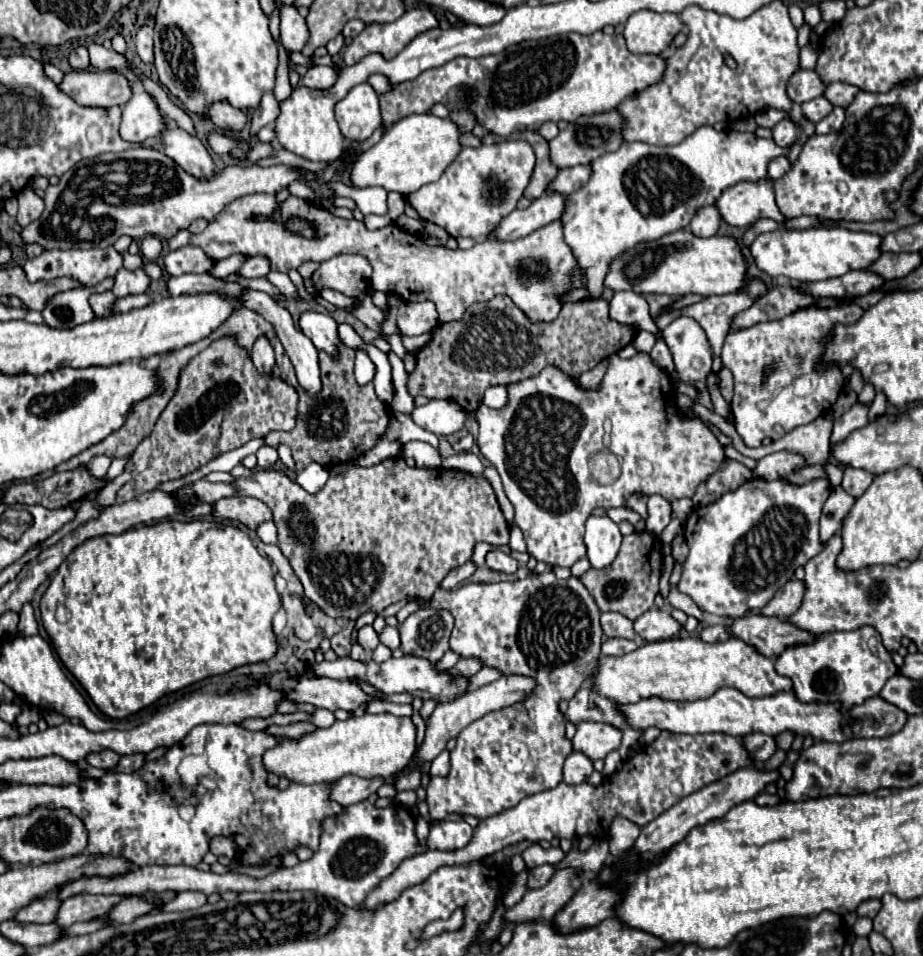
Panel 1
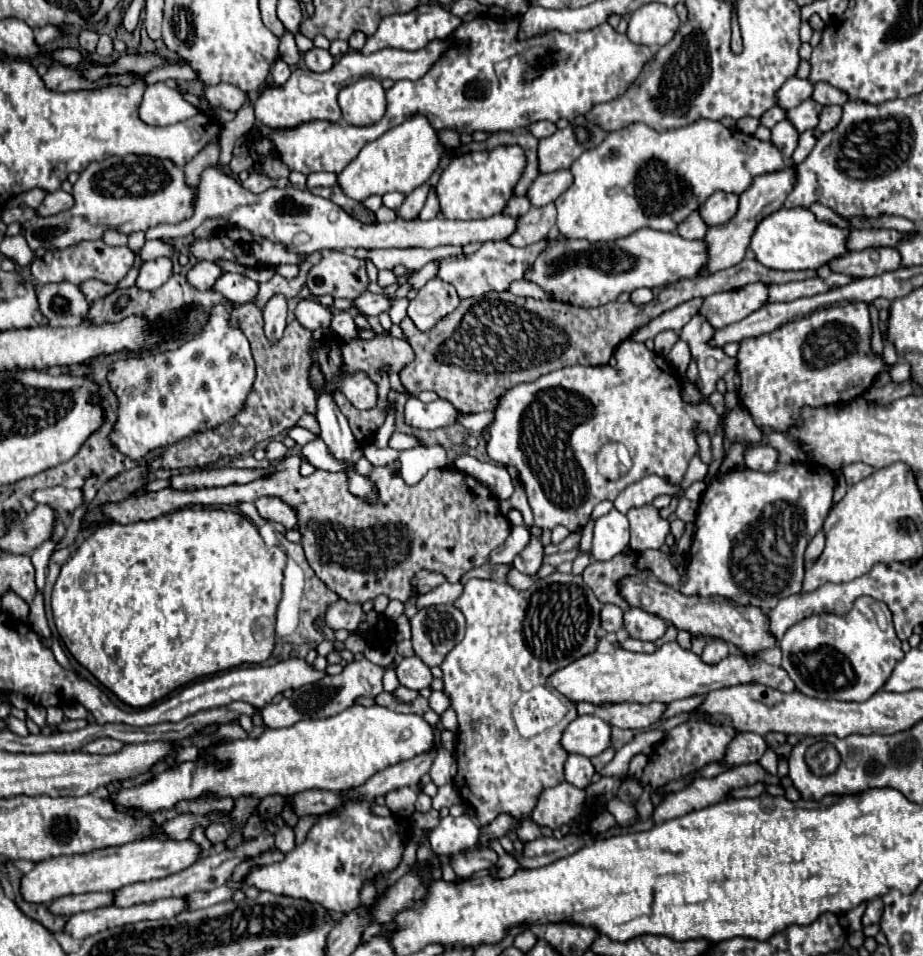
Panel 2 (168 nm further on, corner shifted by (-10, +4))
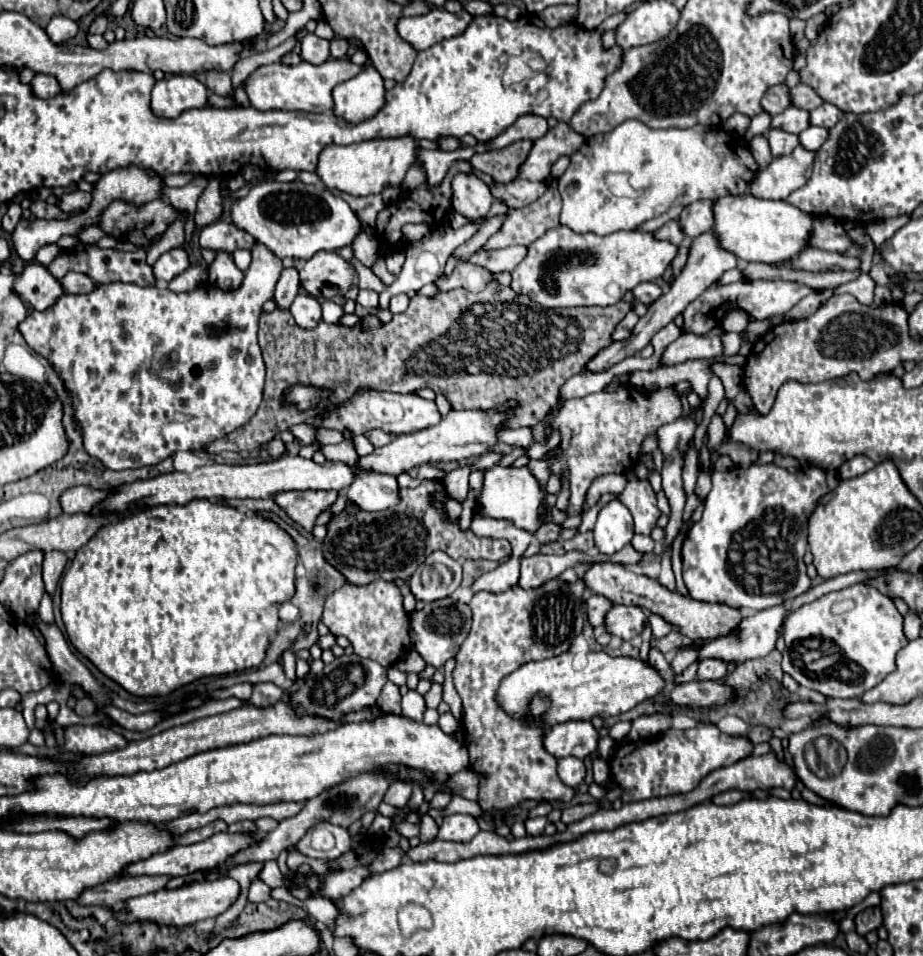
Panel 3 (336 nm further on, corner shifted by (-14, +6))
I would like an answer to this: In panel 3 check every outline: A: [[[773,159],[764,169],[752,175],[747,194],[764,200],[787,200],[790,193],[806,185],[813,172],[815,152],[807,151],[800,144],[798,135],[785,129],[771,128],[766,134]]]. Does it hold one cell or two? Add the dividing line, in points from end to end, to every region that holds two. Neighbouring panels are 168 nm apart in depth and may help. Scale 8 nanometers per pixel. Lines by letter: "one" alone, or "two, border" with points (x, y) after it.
A: two, border (801, 144), (787, 154), (773, 158)

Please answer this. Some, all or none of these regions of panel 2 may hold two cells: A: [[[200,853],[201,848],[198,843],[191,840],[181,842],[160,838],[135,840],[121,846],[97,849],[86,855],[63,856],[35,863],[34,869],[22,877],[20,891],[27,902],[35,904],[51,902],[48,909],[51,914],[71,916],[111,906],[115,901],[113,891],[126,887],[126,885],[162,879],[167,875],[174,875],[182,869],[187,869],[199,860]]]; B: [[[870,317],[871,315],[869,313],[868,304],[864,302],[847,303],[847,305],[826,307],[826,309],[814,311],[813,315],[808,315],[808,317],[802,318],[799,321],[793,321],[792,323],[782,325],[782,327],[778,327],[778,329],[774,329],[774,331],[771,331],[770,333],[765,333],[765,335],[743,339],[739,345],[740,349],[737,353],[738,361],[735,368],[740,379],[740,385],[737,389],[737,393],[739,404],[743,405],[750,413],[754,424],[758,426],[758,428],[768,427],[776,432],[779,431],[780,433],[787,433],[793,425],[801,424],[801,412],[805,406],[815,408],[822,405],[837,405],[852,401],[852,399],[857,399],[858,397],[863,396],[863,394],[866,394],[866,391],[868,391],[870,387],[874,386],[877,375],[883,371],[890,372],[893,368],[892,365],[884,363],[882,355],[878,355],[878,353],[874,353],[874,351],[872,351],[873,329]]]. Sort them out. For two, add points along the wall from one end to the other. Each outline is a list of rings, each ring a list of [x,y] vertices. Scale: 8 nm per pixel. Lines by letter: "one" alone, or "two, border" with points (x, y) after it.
A: two, border (112, 892), (107, 890), (64, 894), (57, 896), (52, 902)
B: one

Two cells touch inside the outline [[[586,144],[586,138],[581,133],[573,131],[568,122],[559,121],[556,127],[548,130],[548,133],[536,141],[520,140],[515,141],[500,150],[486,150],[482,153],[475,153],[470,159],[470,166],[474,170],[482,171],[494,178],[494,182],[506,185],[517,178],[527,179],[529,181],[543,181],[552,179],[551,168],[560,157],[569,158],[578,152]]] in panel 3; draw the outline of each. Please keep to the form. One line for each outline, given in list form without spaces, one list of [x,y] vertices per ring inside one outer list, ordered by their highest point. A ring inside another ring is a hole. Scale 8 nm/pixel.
[[[559,121],[556,127],[533,142],[529,157],[522,165],[519,178],[529,181],[552,179],[551,168],[560,157],[569,158],[586,144],[586,138],[581,133],[573,131],[568,122]]]
[[[515,141],[500,150],[486,150],[475,153],[470,159],[470,166],[474,170],[482,171],[494,178],[494,182],[506,185],[519,178],[522,165],[532,150],[533,141]]]

